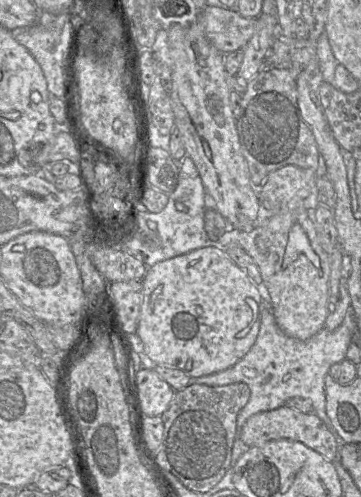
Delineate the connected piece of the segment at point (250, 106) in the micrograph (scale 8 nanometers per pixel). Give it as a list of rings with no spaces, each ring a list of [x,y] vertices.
[[[267,67],[248,80],[235,125],[241,152],[254,185],[262,185],[269,174],[287,165],[320,171],[316,140],[298,106],[297,78],[302,70]]]

